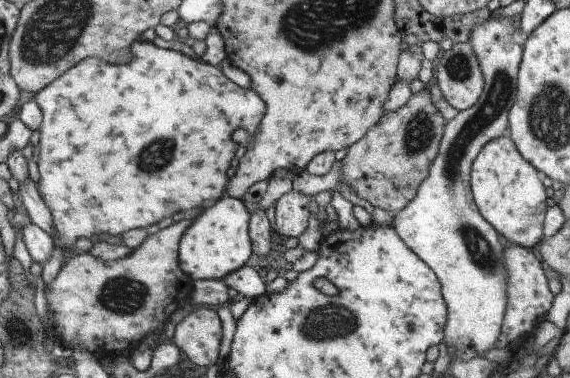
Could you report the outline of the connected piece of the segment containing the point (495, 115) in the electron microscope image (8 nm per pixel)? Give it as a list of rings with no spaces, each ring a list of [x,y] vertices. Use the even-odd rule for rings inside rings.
[[[488,16],[487,20],[474,26],[468,35],[467,43],[475,54],[478,68],[483,78],[483,89],[470,108],[458,111],[454,118],[445,121],[442,136],[439,140],[436,156],[428,167],[426,178],[420,182],[414,198],[408,201],[391,221],[391,226],[398,238],[409,248],[439,280],[440,292],[445,302],[445,323],[443,341],[450,361],[467,361],[480,357],[486,350],[496,344],[505,306],[507,294],[505,286],[507,274],[503,258],[503,248],[498,242],[498,233],[486,222],[478,212],[469,187],[471,164],[480,149],[492,139],[498,138],[508,131],[508,112],[513,105],[517,87],[517,70],[521,59],[521,48],[512,39],[515,28],[510,17]]]

